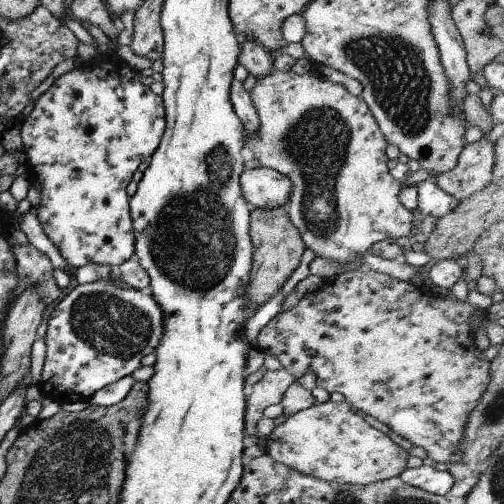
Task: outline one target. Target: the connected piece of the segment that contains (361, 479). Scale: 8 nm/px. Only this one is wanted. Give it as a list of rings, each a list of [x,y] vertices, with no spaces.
[[[345,400],[324,403],[313,403],[306,409],[301,409],[291,416],[285,418],[283,424],[273,427],[268,436],[261,440],[265,446],[266,454],[278,463],[284,464],[291,470],[323,479],[327,482],[335,481],[340,484],[352,484],[365,486],[398,477],[405,470],[405,461],[408,458],[406,450],[395,444],[387,434],[368,425],[361,414],[355,413]]]

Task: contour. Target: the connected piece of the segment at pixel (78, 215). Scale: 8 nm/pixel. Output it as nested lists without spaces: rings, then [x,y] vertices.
[[[97,52],[94,63],[81,63],[77,68],[55,78],[49,88],[40,94],[34,102],[33,108],[23,121],[19,122],[22,151],[25,154],[24,165],[30,172],[32,182],[38,182],[40,196],[38,207],[35,208],[35,217],[39,222],[43,234],[57,248],[59,255],[67,263],[67,267],[79,268],[84,264],[100,264],[103,266],[118,267],[131,258],[133,252],[133,229],[129,214],[128,197],[125,186],[131,182],[131,175],[141,162],[145,162],[160,143],[160,137],[165,128],[164,110],[161,95],[154,94],[148,86],[139,81],[138,72],[129,65],[119,62],[115,53],[106,54]]]

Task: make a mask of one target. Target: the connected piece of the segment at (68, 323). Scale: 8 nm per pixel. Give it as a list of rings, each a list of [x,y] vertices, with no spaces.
[[[105,280],[75,286],[50,312],[43,336],[45,355],[38,388],[41,395],[56,402],[87,401],[100,388],[117,382],[140,367],[143,357],[153,352],[161,340],[163,314],[150,294],[139,289],[117,288]]]

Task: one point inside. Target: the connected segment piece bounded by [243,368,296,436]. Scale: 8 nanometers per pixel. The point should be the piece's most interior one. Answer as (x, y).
(268, 390)

